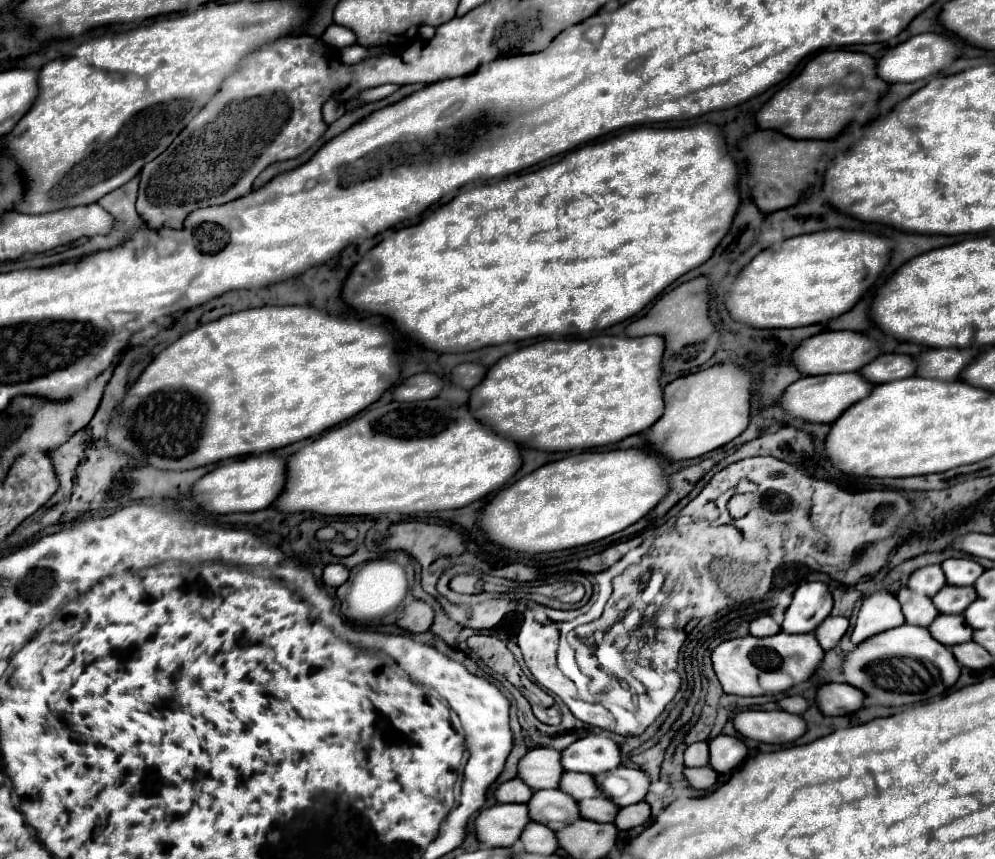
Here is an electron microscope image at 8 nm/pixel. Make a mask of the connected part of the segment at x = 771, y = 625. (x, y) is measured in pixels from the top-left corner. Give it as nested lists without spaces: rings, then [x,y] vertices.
[[[770,615],[758,617],[750,623],[750,635],[754,635],[754,637],[768,637],[768,635],[776,635],[776,633],[780,633],[780,625]]]

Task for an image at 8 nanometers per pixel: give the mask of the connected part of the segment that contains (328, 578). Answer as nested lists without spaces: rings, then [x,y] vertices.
[[[330,563],[324,567],[324,583],[332,587],[340,587],[344,581],[348,581],[350,569],[344,567],[342,563]]]

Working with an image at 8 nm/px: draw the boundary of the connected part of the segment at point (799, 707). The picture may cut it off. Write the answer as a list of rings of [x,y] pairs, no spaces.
[[[802,695],[784,697],[784,699],[778,701],[778,705],[780,705],[780,709],[784,709],[784,711],[788,711],[788,713],[796,713],[796,715],[802,715],[802,713],[810,707],[810,703],[808,703]]]

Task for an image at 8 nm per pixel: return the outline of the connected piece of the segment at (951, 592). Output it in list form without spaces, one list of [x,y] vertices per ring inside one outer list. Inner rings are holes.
[[[944,585],[944,589],[940,589],[934,595],[934,605],[940,613],[948,613],[948,615],[960,615],[964,613],[964,609],[976,601],[976,589],[974,587],[952,587],[952,585]]]

